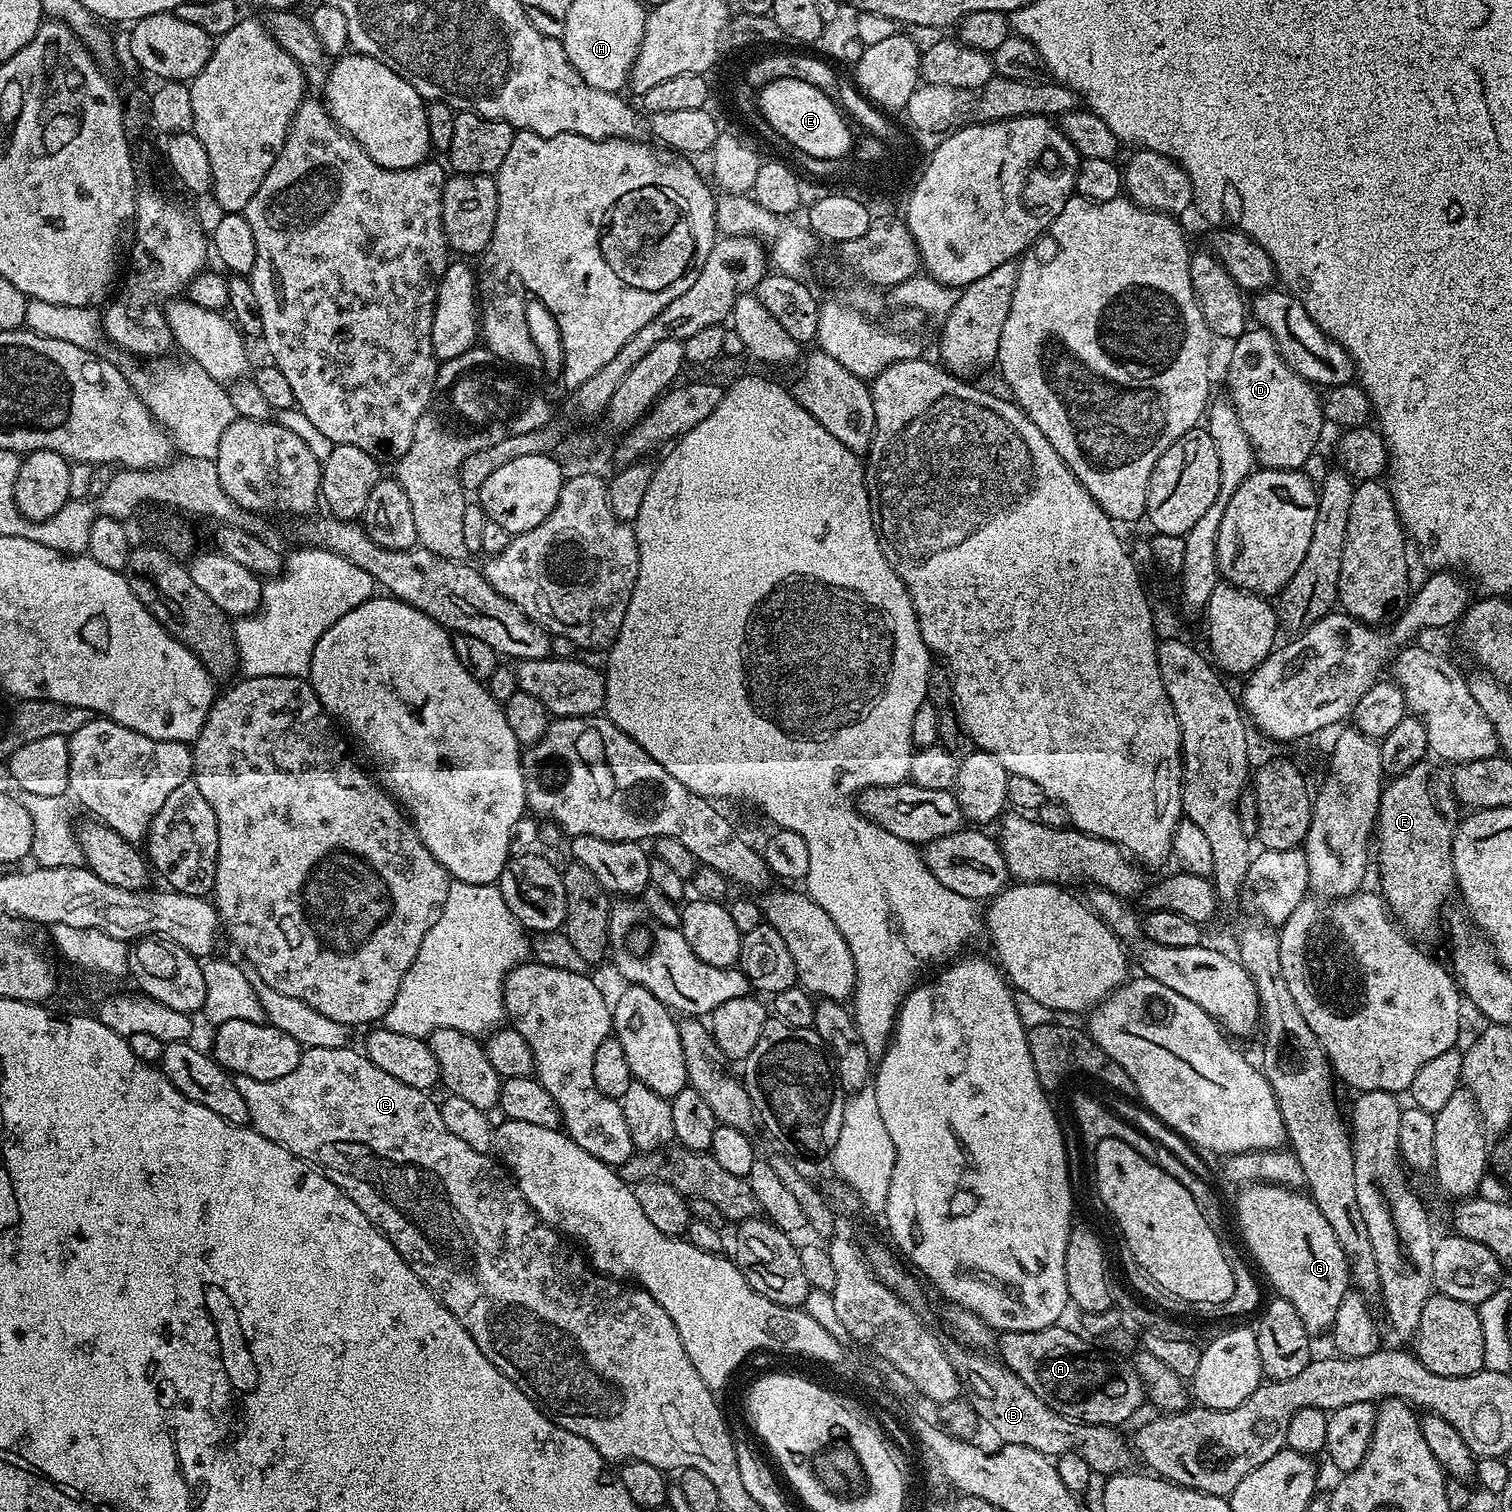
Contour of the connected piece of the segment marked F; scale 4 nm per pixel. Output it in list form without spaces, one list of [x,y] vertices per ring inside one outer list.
[[[1421,762],[1413,765],[1412,768],[1406,770],[1401,776],[1393,776],[1385,783],[1384,790],[1380,794],[1380,809],[1376,815],[1376,826],[1374,829],[1374,848],[1380,851],[1380,888],[1379,895],[1383,896],[1384,903],[1388,905],[1393,917],[1398,921],[1401,928],[1408,933],[1409,936],[1417,941],[1423,942],[1427,936],[1432,936],[1439,926],[1440,907],[1444,904],[1444,899],[1448,896],[1448,891],[1453,891],[1456,875],[1454,874],[1454,862],[1452,861],[1452,843],[1454,842],[1454,834],[1458,823],[1458,815],[1456,816],[1456,808],[1458,809],[1458,801],[1451,783],[1448,784],[1442,777],[1436,773],[1437,765],[1435,763]]]

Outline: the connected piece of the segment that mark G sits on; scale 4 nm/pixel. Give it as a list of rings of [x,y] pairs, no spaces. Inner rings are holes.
[[[1250,1184],[1241,1192],[1244,1193],[1236,1200],[1236,1220],[1252,1251],[1251,1259],[1260,1263],[1261,1270],[1276,1287],[1275,1295],[1298,1310],[1298,1318],[1302,1318],[1310,1334],[1327,1333],[1336,1320],[1345,1294],[1350,1290],[1348,1260],[1344,1256],[1344,1248],[1338,1246],[1338,1238],[1334,1238],[1330,1222],[1326,1222],[1322,1210],[1318,1210],[1311,1196],[1295,1188],[1283,1188],[1281,1184]]]

